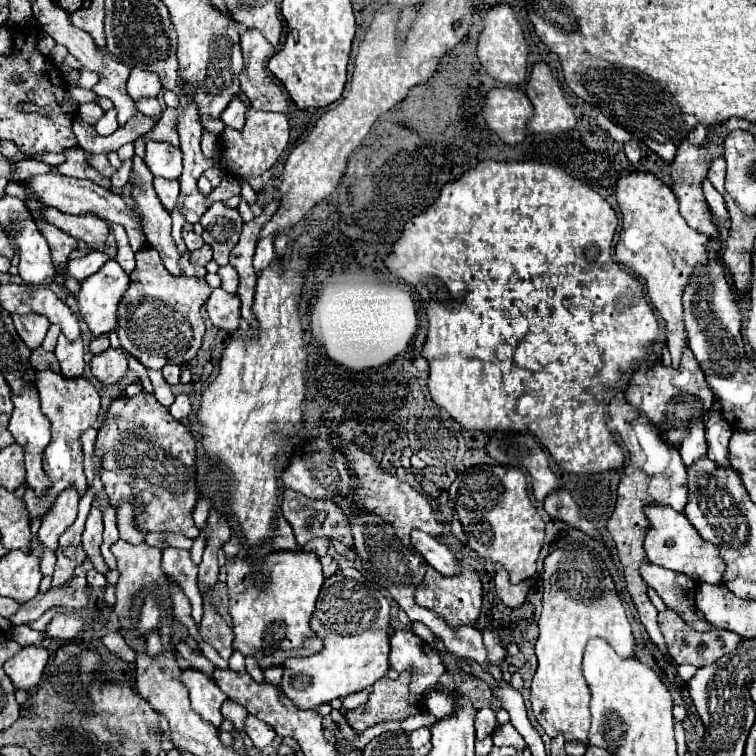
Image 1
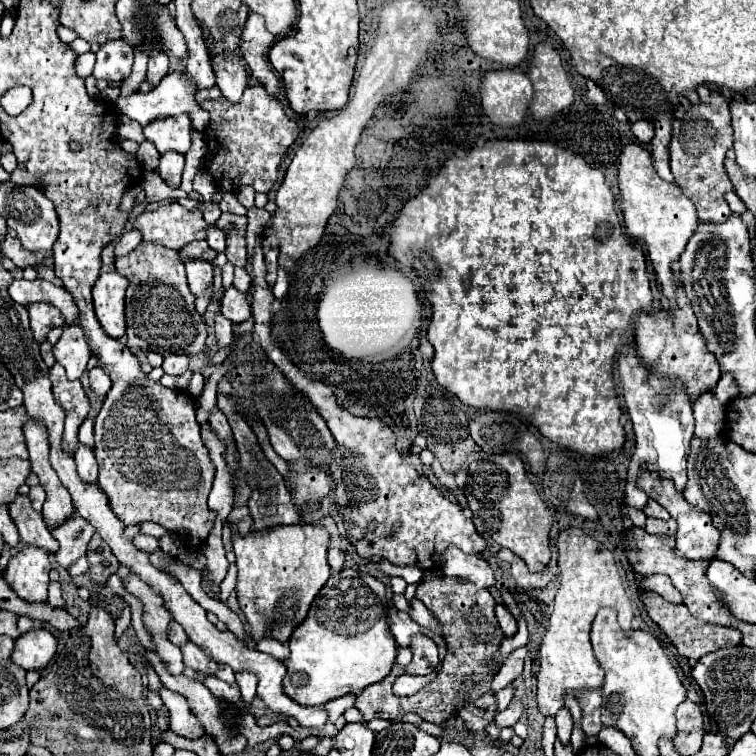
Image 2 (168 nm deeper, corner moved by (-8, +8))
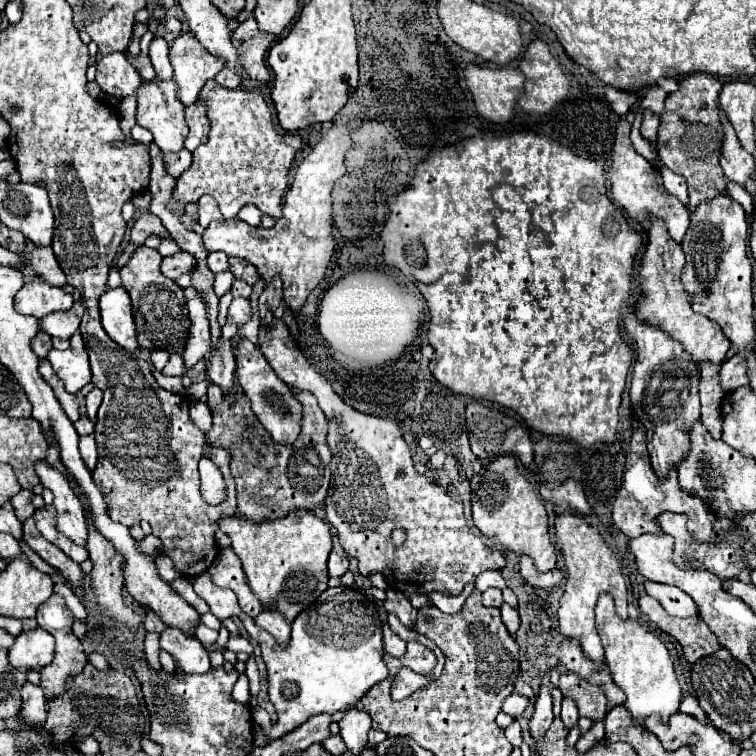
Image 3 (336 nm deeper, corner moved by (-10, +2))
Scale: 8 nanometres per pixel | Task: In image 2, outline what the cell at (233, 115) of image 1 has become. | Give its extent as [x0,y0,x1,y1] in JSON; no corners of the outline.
[216,57,248,103]

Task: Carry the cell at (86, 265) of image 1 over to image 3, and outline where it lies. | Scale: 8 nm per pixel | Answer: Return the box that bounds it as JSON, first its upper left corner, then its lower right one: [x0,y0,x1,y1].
[130,211,172,247]

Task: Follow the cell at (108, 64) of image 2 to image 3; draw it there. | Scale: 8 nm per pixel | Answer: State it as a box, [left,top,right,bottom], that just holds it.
[96,53,142,99]

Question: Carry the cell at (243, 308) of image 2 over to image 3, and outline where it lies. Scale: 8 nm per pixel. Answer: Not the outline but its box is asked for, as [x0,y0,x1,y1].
[228,297,250,327]

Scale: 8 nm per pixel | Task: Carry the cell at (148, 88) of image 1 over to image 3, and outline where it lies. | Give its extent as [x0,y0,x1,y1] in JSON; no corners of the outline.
[148,35,174,79]

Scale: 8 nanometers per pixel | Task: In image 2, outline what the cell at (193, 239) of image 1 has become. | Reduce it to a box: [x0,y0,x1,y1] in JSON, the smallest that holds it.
[206,225,226,253]

